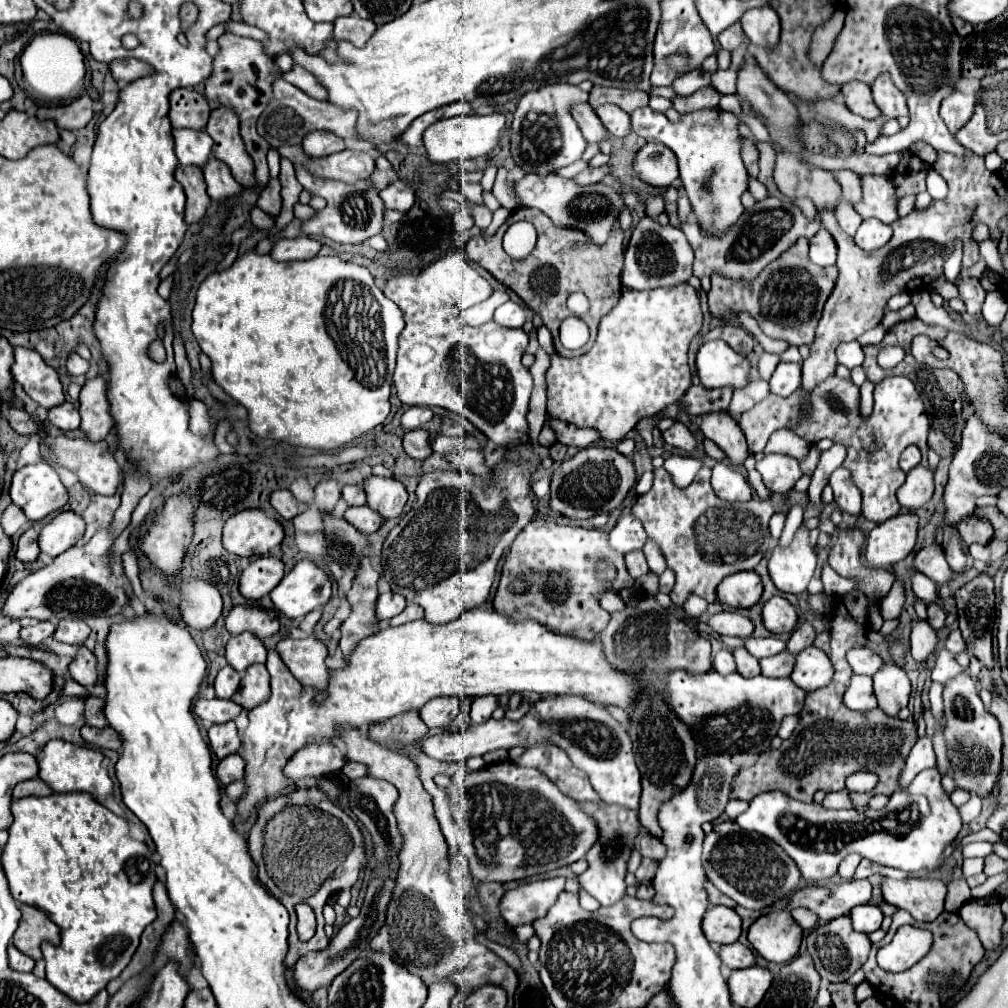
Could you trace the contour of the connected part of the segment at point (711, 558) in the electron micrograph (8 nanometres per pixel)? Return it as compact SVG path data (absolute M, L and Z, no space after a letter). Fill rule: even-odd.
M705 466L697 480L693 480L687 488L677 488L665 468L655 468L651 490L637 496L631 508L633 516L643 522L645 532L661 546L667 566L677 576L675 588L669 594L677 606L683 606L689 594L715 602L716 588L725 576L741 570L753 570L761 562L763 554L771 548L769 518L773 516L773 504L757 496L749 502L729 504L713 492L709 472L711 470ZM679 534L687 538L683 548L675 544Z

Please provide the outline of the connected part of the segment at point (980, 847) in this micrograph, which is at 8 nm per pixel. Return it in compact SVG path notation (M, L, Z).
M971 842L971 844L967 844L967 846L963 848L963 856L965 856L965 858L971 858L971 856L981 856L981 858L985 858L985 856L989 856L989 854L993 854L993 844L991 844L991 842Z

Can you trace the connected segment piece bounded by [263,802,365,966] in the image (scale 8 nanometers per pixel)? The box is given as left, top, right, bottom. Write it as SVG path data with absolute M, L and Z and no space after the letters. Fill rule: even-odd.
M331 802L331 812L323 812L317 806L307 806L307 804L289 804L273 818L269 818L265 826L263 860L265 860L269 878L277 884L277 888L283 894L281 904L291 914L289 954L285 964L293 966L307 952L323 950L329 944L329 938L325 936L325 930L323 930L325 926L323 906L333 894L341 890L349 890L357 882L359 870L365 860L361 832L355 826L355 822L333 802ZM299 902L309 904L317 916L317 932L309 942L299 940L293 924L293 906Z

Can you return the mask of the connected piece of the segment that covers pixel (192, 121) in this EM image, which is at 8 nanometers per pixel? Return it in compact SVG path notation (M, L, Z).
M179 88L173 90L169 96L171 102L171 124L173 128L191 128L203 130L209 120L209 104L203 94L193 88Z

